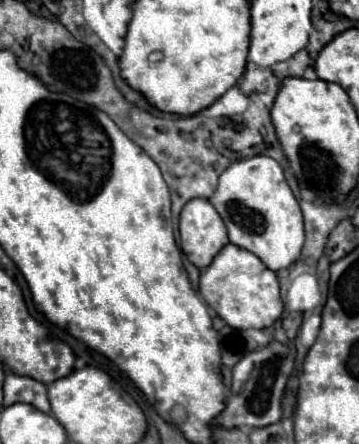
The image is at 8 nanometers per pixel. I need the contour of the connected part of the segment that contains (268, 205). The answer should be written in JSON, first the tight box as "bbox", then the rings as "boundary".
{"bbox":[210,156,304,272],"boundary":[[[252,156],[232,162],[220,176],[218,188],[210,198],[222,216],[228,238],[240,248],[250,248],[270,270],[280,272],[300,258],[304,244],[304,220],[282,166],[270,156]]]}

